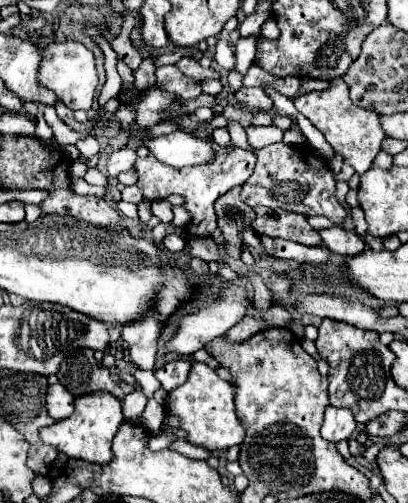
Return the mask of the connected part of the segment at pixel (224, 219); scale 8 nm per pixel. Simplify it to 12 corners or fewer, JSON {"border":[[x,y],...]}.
{"border":[[241,186],[217,198],[217,226],[225,236],[223,250],[241,256],[241,230],[255,218],[239,198]]}

